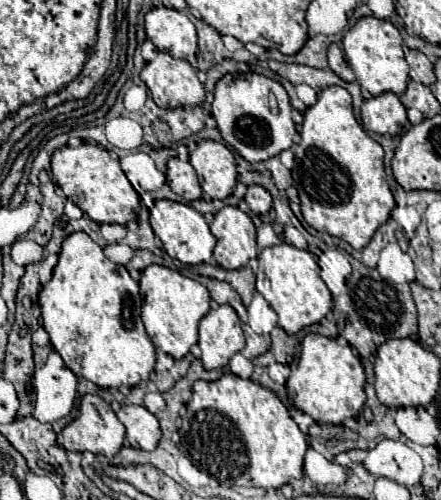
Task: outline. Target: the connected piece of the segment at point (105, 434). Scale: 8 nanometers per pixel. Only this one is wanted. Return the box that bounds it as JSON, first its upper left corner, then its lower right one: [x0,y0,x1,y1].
[57,397,125,457]

